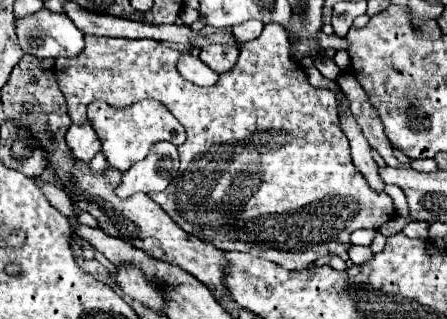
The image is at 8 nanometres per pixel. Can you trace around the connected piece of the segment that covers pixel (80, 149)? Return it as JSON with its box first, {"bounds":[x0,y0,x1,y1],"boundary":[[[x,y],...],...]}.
{"bounds":[65,120,101,160],"boundary":[[[89,120],[85,124],[71,124],[65,140],[71,152],[75,152],[75,156],[83,160],[91,160],[101,150],[101,142],[97,138],[97,132],[91,128]]]}

